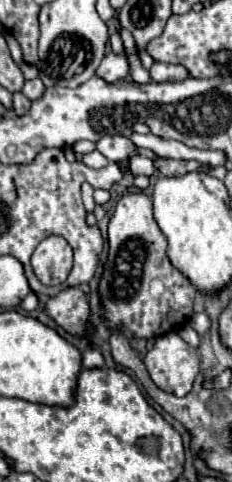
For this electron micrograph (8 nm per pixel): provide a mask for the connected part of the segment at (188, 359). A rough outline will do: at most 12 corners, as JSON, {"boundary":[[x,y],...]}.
{"boundary":[[175,332],[145,356],[151,380],[185,396],[201,370],[197,350]]}

